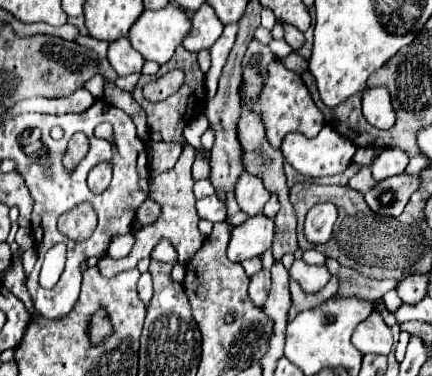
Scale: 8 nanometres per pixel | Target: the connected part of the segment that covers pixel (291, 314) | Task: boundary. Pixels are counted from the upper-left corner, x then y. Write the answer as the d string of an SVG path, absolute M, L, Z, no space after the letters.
M335 276L327 282L327 286L315 294L305 294L299 284L290 278L291 308L288 312L288 323L293 321L299 312L312 309L325 300L329 300L339 289L339 281Z

